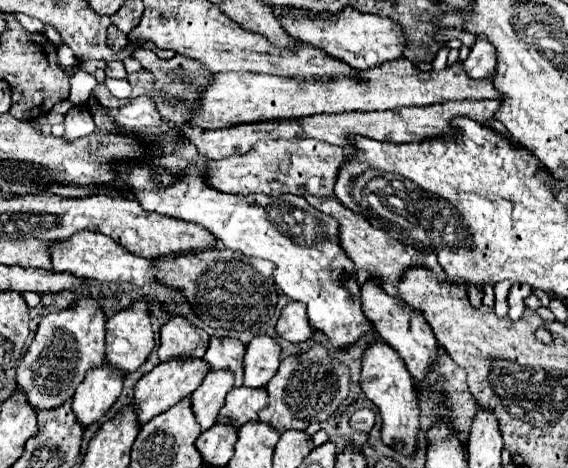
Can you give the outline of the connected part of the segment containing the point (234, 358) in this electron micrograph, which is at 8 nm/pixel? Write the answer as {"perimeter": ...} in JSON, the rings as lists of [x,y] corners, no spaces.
{"perimeter":[[[211,338],[209,348],[205,352],[205,360],[209,362],[211,370],[231,370],[235,372],[235,386],[243,384],[243,356],[245,346],[237,338]]]}

